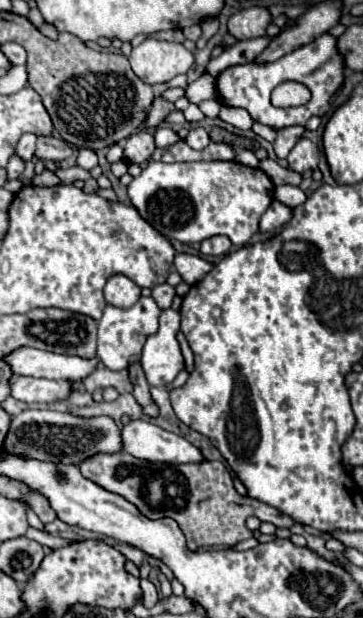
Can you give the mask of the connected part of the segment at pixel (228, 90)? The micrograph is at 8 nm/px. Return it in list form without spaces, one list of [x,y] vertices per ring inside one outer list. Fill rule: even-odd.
[[[322,34],[318,36],[314,42],[282,56],[280,60],[272,62],[272,64],[264,64],[258,66],[254,62],[248,64],[240,64],[240,66],[230,66],[224,72],[218,74],[216,78],[216,88],[218,88],[218,96],[216,100],[222,106],[232,106],[232,108],[244,108],[250,112],[250,116],[260,122],[260,124],[268,124],[274,130],[280,128],[288,128],[288,126],[306,126],[306,122],[312,116],[324,116],[330,110],[330,98],[332,94],[340,88],[340,84],[344,82],[344,64],[342,64],[342,56],[336,52],[336,38],[332,38],[330,34]],[[286,80],[296,80],[304,86],[310,88],[312,92],[312,100],[300,108],[276,108],[270,104],[270,94],[272,90],[286,82]]]

